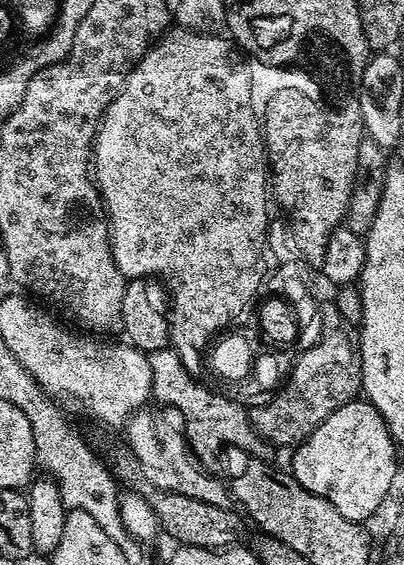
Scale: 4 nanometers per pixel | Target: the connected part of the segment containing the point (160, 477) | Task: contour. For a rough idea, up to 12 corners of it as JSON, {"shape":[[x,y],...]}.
{"shape":[[170,407],[123,431],[153,487],[232,508],[228,482],[202,469]]}

